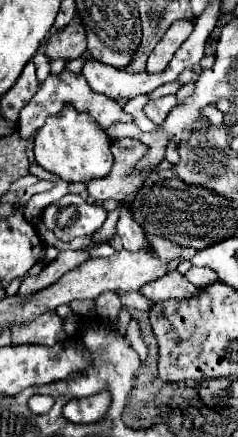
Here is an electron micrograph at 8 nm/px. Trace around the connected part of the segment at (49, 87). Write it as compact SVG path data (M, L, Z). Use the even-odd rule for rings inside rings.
M61 71L61 73L51 73L43 85L39 85L39 91L35 93L35 97L21 109L21 117L19 117L19 133L21 137L33 137L35 131L39 127L43 127L45 119L55 115L55 113L61 113L63 107L75 107L79 113L89 113L103 129L107 129L109 125L117 123L117 121L123 121L123 123L131 123L131 117L123 113L121 109L121 103L119 101L113 101L105 95L99 95L95 93L89 85L87 85L87 79L81 75L81 73L73 73L73 71Z

